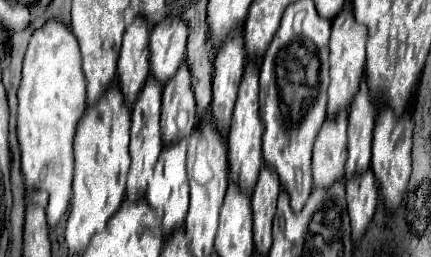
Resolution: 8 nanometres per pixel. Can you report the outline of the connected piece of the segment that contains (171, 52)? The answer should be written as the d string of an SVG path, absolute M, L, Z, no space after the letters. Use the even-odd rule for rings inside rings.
M166 16L150 34L150 70L164 84L186 58L186 22L178 16Z

